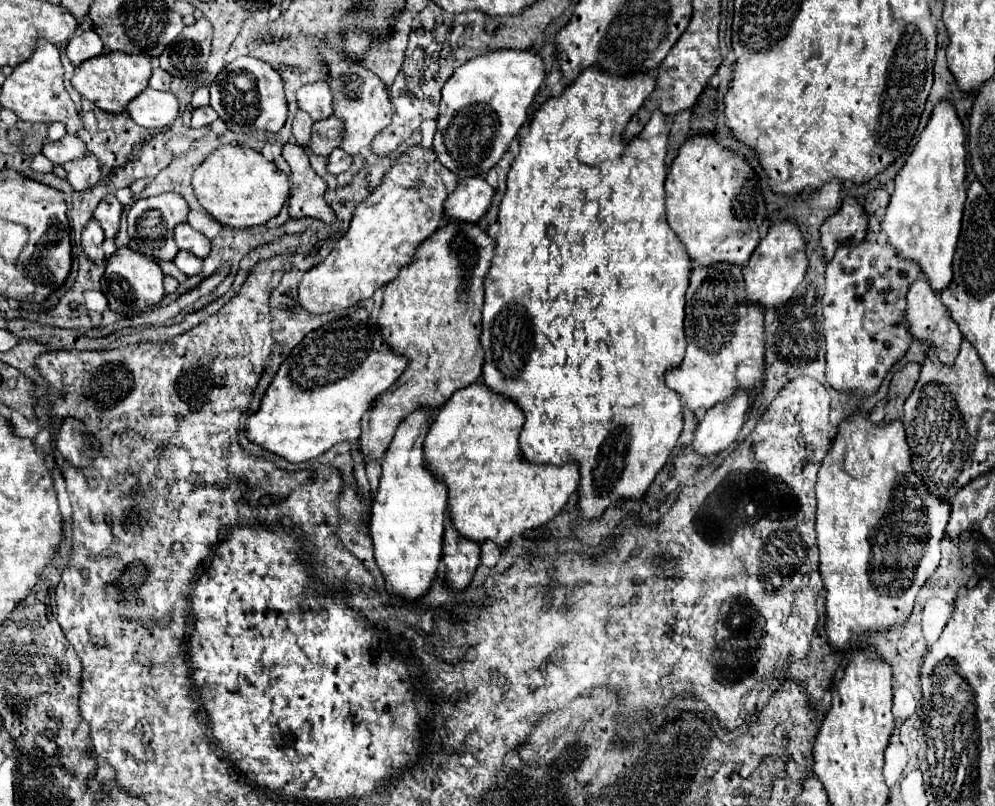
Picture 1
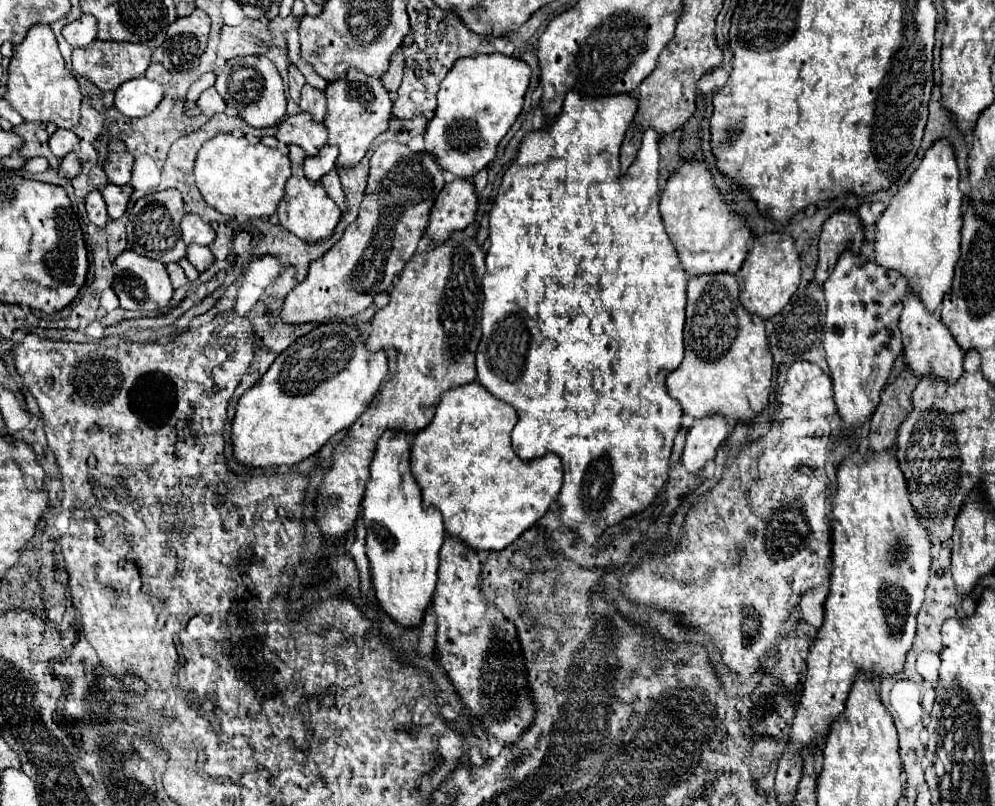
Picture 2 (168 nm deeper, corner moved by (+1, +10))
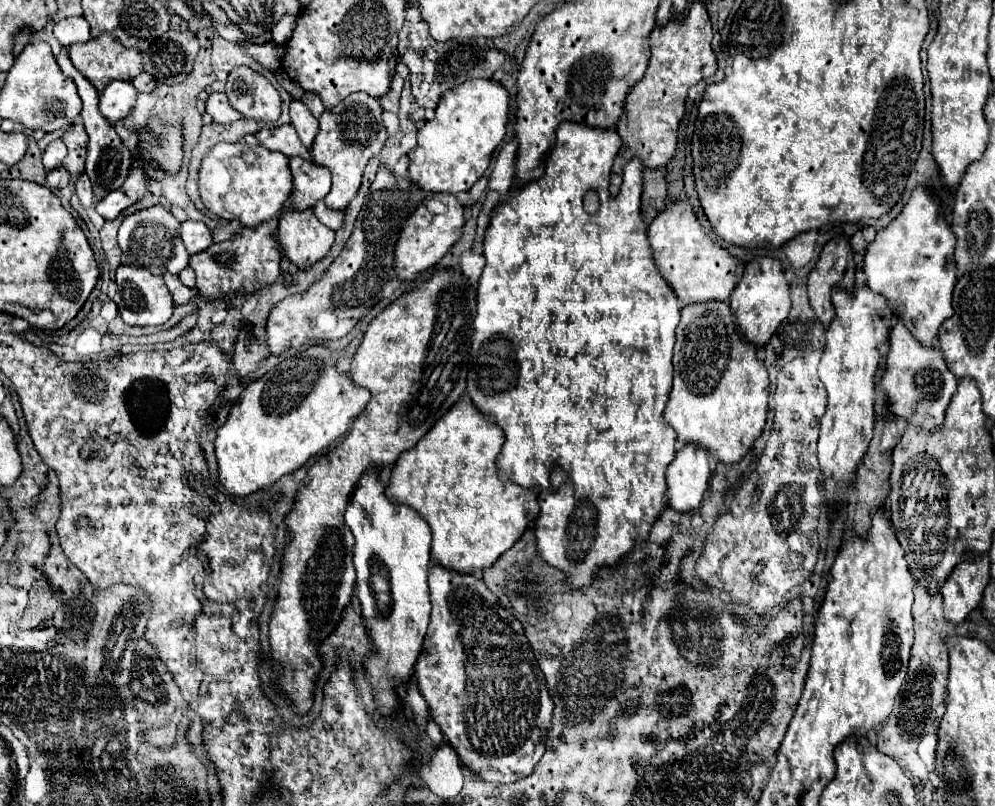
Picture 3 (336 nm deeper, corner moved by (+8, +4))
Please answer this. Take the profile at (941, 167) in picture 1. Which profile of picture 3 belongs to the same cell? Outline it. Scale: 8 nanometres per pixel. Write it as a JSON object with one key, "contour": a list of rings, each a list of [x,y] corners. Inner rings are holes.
{"contour":[[[918,186],[902,214],[884,230],[864,254],[866,286],[886,298],[890,310],[906,324],[912,336],[924,346],[934,348],[938,328],[954,314],[952,290],[956,284],[954,266],[954,234],[946,224],[940,202],[932,198],[926,188]]]}

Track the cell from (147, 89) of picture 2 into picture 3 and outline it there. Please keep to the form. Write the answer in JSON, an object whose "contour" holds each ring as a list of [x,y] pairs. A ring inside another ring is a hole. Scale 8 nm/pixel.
{"contour":[[[110,82],[100,94],[100,112],[110,122],[122,120],[136,104],[136,88],[130,82]]]}

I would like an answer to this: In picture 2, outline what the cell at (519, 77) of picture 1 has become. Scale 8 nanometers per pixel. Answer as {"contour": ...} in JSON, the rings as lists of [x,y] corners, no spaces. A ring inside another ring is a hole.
{"contour":[[[475,54],[453,64],[437,94],[437,110],[425,132],[425,150],[457,178],[473,178],[489,166],[501,138],[517,120],[531,80],[531,66],[505,54]]]}

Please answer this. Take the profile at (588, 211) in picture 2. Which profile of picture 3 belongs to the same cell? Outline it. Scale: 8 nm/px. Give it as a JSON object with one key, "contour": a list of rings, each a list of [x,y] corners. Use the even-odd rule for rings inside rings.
{"contour":[[[564,122],[556,132],[556,146],[546,164],[546,172],[542,178],[524,184],[516,192],[508,192],[504,204],[500,204],[490,220],[484,240],[484,256],[486,266],[478,286],[478,306],[474,318],[474,336],[472,336],[472,352],[470,352],[470,372],[466,392],[472,398],[474,406],[484,414],[486,420],[502,428],[504,444],[496,458],[496,466],[516,484],[524,488],[540,488],[540,514],[536,518],[536,544],[542,560],[558,570],[562,570],[568,578],[568,586],[584,588],[590,586],[600,568],[618,568],[626,554],[630,554],[638,542],[646,542],[652,524],[664,510],[664,492],[666,466],[676,456],[676,432],[664,424],[662,412],[670,394],[672,384],[672,348],[674,348],[674,330],[680,320],[680,302],[676,294],[666,284],[666,280],[658,274],[656,264],[652,260],[652,248],[646,236],[646,224],[640,216],[640,194],[642,194],[642,164],[638,160],[630,160],[624,168],[624,182],[620,194],[610,198],[608,194],[608,178],[612,160],[620,150],[620,136],[614,130],[594,130],[584,124]],[[588,190],[596,190],[600,198],[600,208],[594,214],[584,212],[582,200]],[[552,466],[560,466],[570,482],[552,488],[550,474]]]}

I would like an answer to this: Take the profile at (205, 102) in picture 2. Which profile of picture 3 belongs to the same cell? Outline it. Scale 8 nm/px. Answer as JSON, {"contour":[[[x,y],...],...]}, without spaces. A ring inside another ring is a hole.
{"contour":[[[218,92],[208,96],[206,112],[214,118],[214,122],[234,122],[242,118],[242,114],[230,104],[230,100],[226,100],[226,94],[218,94]]]}

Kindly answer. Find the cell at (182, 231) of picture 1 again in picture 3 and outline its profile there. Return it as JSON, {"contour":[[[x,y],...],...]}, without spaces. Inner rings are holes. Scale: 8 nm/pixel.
{"contour":[[[194,220],[182,222],[180,236],[190,254],[198,254],[212,244],[212,230],[204,222],[194,222]]]}

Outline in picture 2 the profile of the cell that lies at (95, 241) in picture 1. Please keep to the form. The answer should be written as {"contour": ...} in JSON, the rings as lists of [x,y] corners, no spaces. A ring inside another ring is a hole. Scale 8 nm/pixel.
{"contour":[[[93,190],[93,192],[87,196],[85,208],[87,208],[87,218],[89,218],[89,222],[95,224],[97,228],[105,228],[105,224],[107,224],[107,208],[105,208],[105,202],[103,202],[99,190]]]}

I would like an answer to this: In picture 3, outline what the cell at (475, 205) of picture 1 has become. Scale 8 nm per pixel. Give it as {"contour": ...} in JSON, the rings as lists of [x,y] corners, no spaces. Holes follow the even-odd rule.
{"contour":[[[428,194],[414,214],[404,222],[394,246],[394,270],[400,280],[414,280],[420,272],[436,266],[450,246],[460,240],[464,226],[464,206],[454,194]]]}

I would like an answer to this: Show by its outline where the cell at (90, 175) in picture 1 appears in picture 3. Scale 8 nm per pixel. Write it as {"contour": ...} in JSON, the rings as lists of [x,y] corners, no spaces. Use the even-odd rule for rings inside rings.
{"contour":[[[56,168],[56,170],[50,170],[48,176],[46,176],[46,182],[48,182],[48,188],[52,190],[62,190],[68,186],[68,170],[66,168]]]}

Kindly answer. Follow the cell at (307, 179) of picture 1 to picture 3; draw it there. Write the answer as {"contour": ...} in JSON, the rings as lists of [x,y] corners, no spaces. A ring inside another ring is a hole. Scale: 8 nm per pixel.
{"contour":[[[312,210],[282,212],[278,226],[278,240],[286,258],[300,270],[308,270],[314,262],[322,260],[332,242],[334,232],[326,228]]]}

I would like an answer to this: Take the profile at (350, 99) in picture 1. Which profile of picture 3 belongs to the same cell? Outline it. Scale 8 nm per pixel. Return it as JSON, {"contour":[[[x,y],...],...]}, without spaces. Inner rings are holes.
{"contour":[[[358,92],[350,94],[346,100],[342,100],[342,104],[324,110],[320,116],[320,130],[312,144],[312,158],[316,164],[326,166],[332,172],[332,190],[324,196],[324,204],[328,208],[344,210],[358,194],[368,160],[382,150],[388,138],[380,114],[380,102],[366,92]]]}

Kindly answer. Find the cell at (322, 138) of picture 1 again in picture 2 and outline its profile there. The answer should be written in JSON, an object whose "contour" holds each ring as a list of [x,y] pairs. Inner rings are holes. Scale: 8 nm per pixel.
{"contour":[[[305,112],[285,118],[277,128],[277,140],[281,144],[297,144],[307,156],[315,156],[327,144],[327,134],[325,124],[313,122]]]}

